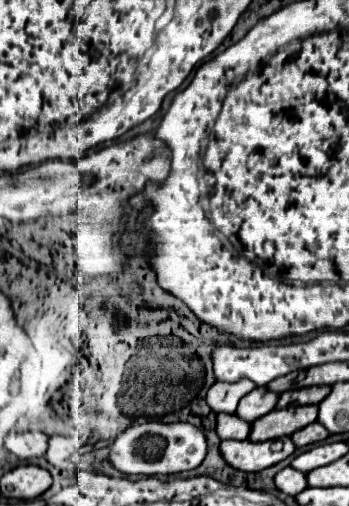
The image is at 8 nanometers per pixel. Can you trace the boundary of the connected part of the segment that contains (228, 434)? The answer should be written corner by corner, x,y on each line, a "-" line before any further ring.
218,414
216,432
222,440
246,440
250,436
252,424
236,414

